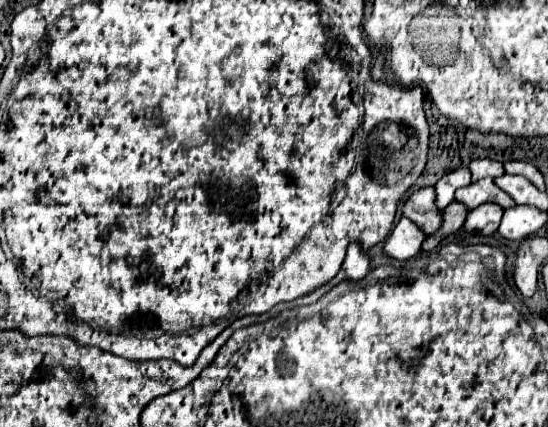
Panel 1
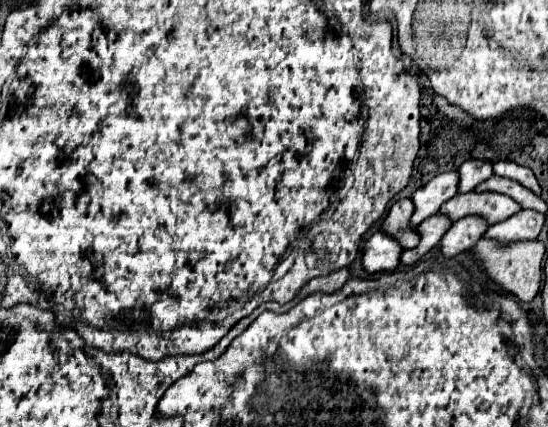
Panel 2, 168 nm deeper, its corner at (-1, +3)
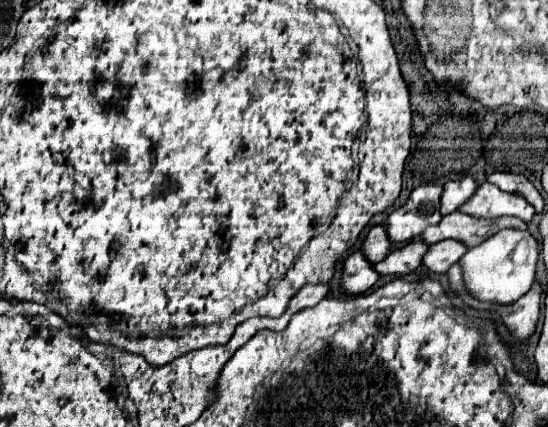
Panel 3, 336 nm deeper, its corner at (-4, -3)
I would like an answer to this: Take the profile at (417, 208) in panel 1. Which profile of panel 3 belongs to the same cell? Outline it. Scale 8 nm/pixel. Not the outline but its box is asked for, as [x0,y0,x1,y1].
[360,226,390,264]

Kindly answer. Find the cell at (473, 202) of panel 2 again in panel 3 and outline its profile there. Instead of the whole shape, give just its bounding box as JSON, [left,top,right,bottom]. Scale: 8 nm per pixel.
[418,210,526,248]

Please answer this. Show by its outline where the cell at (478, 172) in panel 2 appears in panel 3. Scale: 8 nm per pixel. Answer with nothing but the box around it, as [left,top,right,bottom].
[440,176,476,216]

